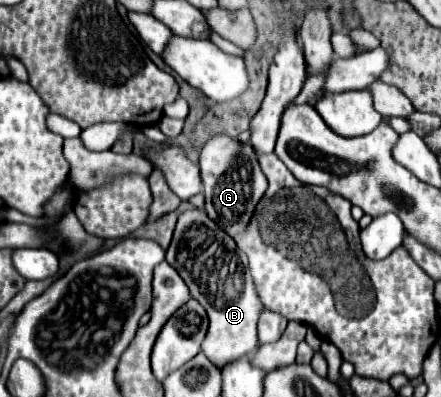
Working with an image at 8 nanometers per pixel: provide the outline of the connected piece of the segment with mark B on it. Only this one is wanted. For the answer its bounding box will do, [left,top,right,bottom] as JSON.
[166,210,264,366]

